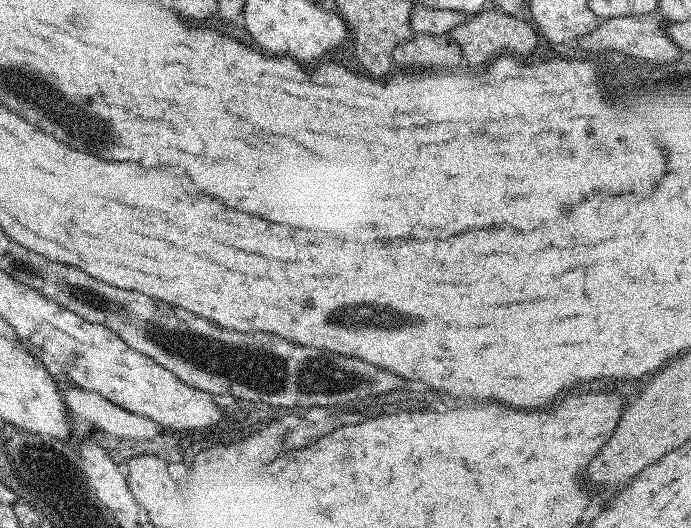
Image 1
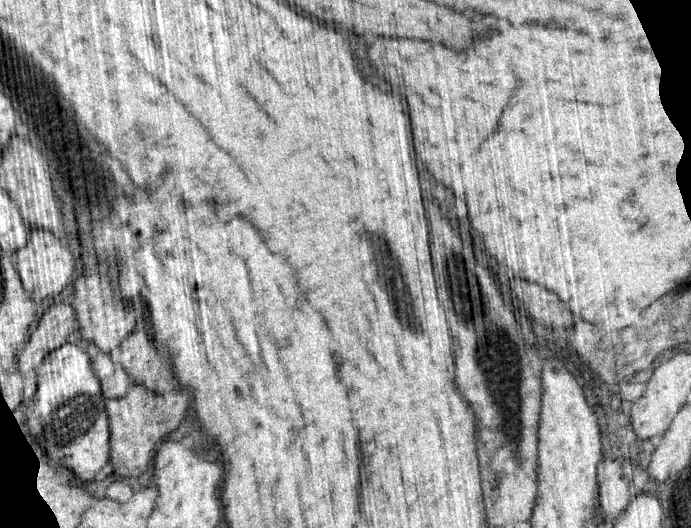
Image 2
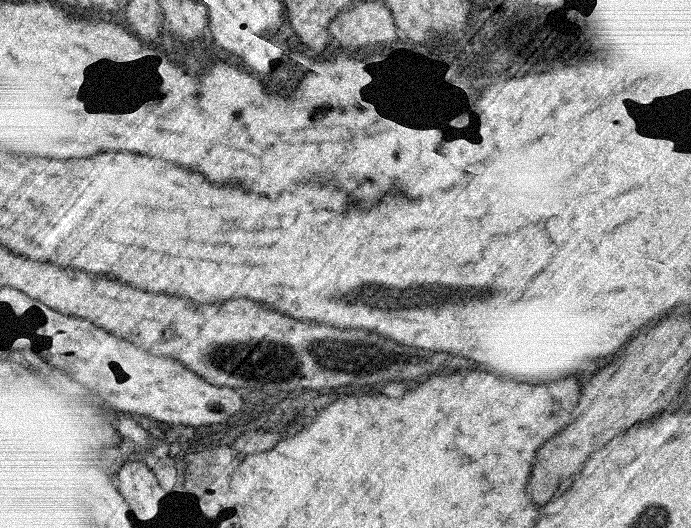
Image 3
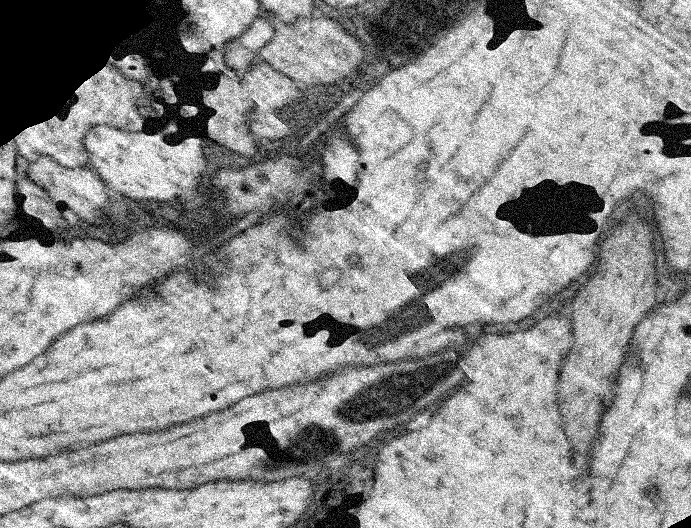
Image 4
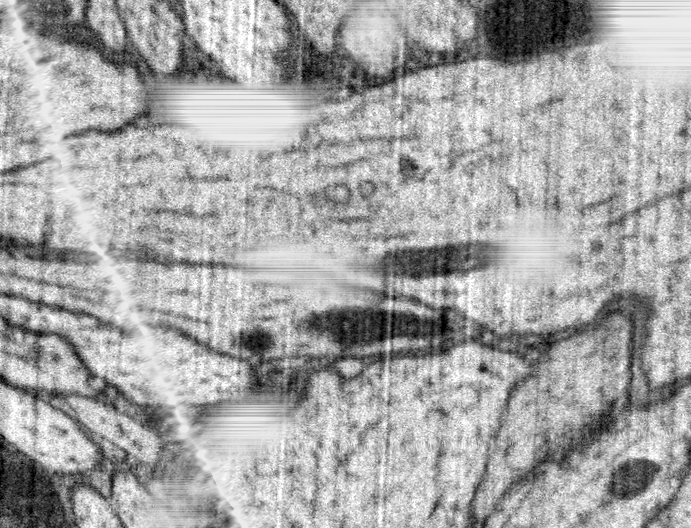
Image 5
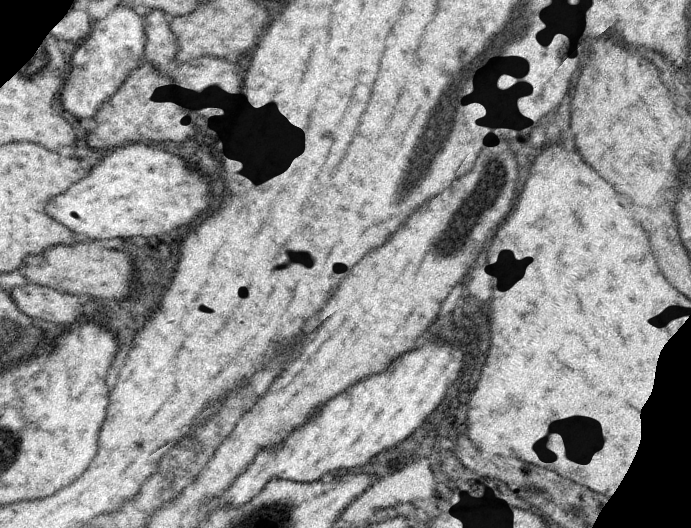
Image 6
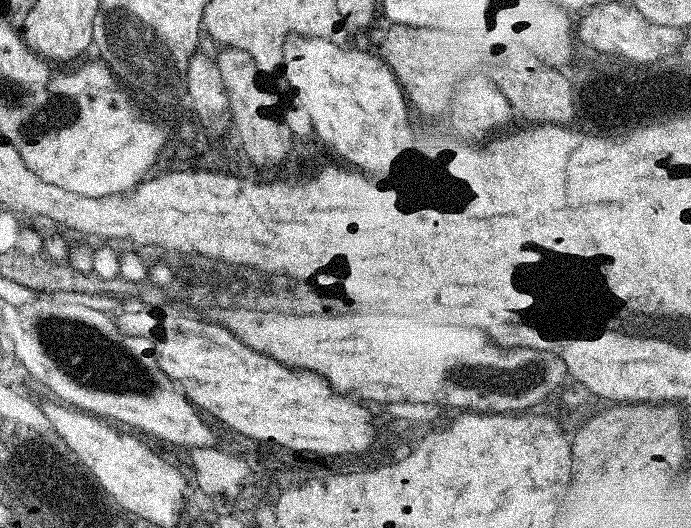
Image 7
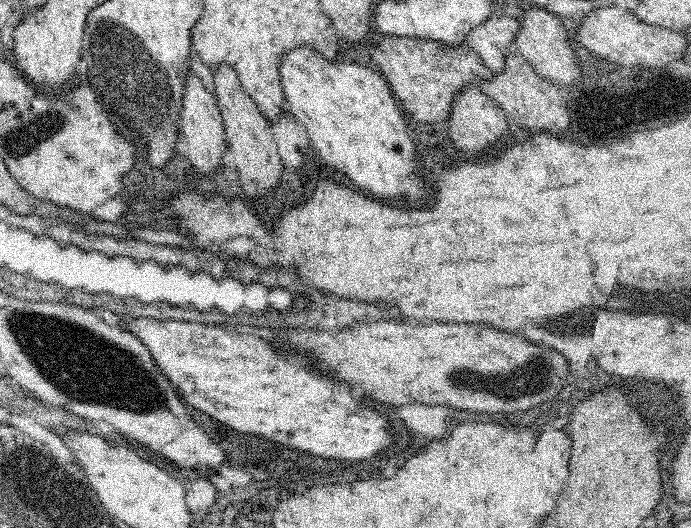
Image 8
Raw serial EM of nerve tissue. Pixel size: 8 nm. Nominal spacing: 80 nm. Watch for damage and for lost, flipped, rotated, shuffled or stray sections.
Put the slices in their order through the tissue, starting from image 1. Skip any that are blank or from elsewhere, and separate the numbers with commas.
1, 2, 3, 4, 5, 6, 7, 8

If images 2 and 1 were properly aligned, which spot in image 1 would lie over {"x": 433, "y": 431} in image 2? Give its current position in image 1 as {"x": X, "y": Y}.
{"x": 239, "y": 282}

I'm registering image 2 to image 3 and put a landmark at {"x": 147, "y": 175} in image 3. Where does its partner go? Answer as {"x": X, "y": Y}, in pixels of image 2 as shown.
{"x": 368, "y": 526}

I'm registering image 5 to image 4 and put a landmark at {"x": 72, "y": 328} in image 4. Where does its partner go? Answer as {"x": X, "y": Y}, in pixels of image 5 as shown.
{"x": 80, "y": 132}

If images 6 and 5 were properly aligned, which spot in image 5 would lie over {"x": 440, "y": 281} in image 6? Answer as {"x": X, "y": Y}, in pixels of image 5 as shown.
{"x": 325, "y": 338}

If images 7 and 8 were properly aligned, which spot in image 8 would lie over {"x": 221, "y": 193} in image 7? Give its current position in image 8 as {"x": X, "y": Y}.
{"x": 210, "y": 200}

